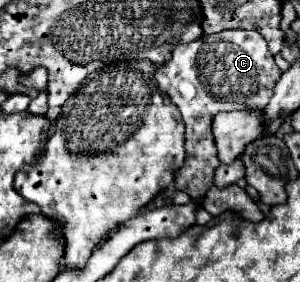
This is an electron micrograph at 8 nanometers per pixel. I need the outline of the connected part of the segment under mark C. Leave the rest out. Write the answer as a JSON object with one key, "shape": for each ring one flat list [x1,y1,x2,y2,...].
{"shape":[[230,29,216,35,204,35,192,43,182,43,176,47,176,51,172,51,172,59,156,69,156,81,160,91,164,91,170,97,170,101,180,109,182,119,186,123,186,161,176,171,176,181,174,181,176,189,188,193,192,199,202,199,206,195,206,191,212,187,214,171,220,165,216,157,212,131,210,131,214,115,220,111,242,111,242,109,262,111,270,101,278,79,280,79,280,71,274,63,274,57,268,51,264,37,256,31]]}

